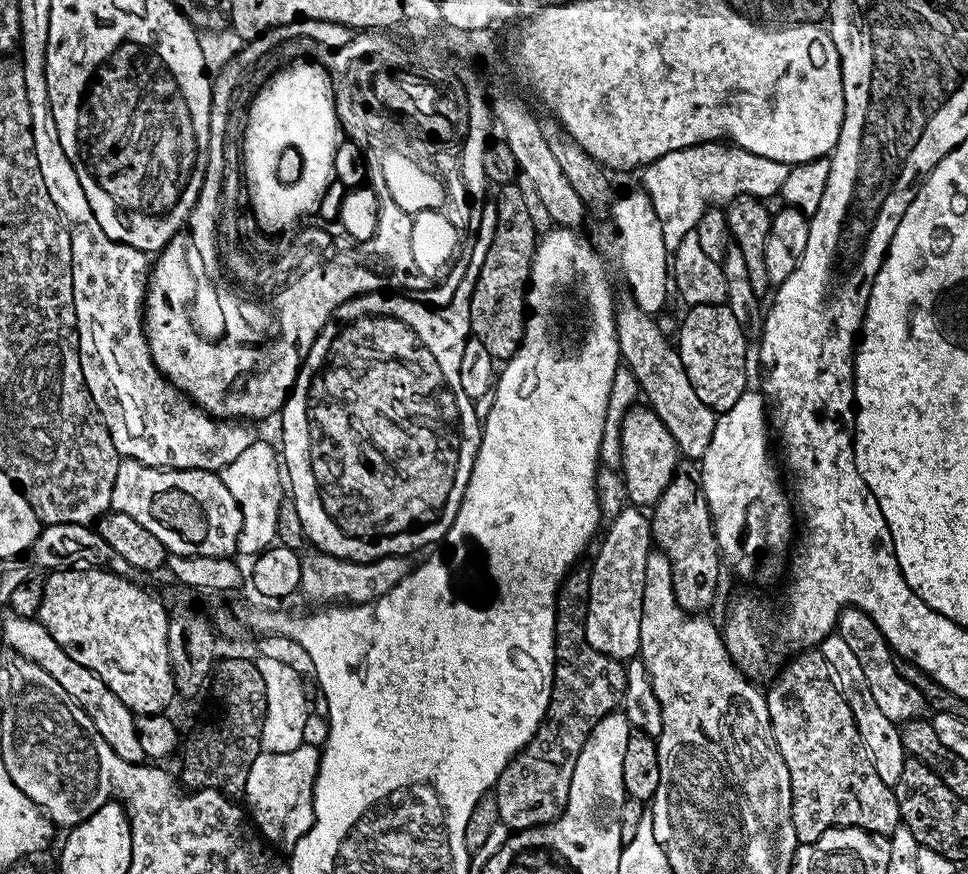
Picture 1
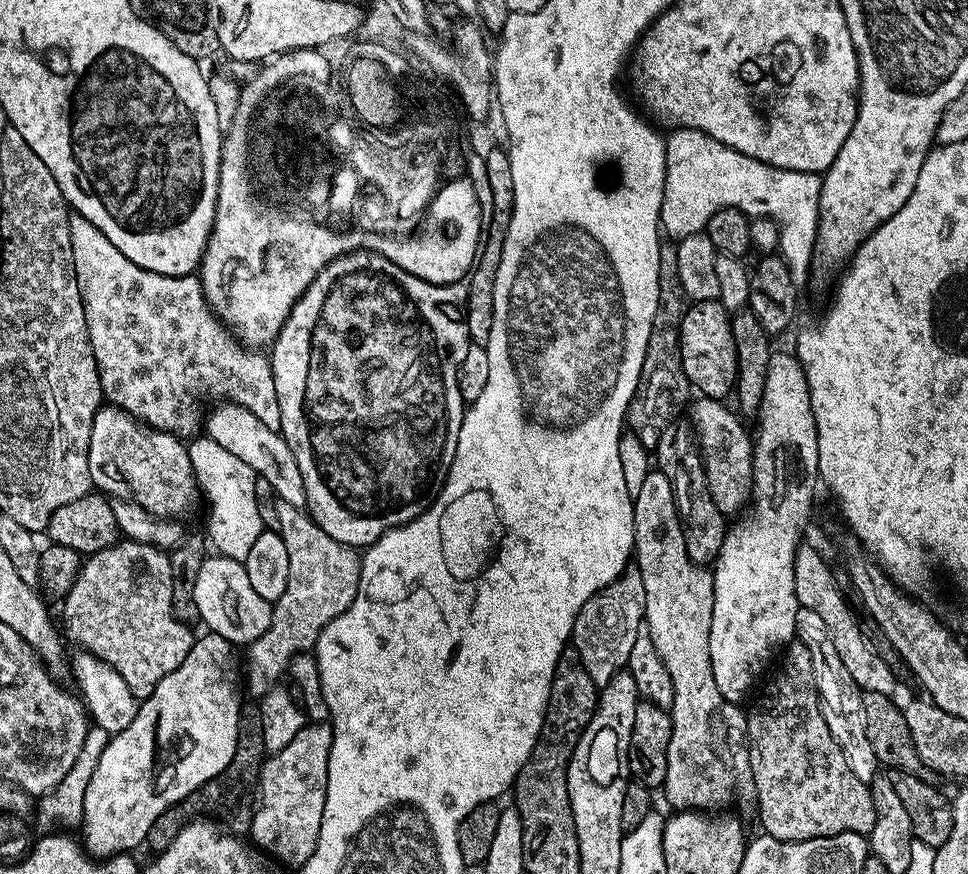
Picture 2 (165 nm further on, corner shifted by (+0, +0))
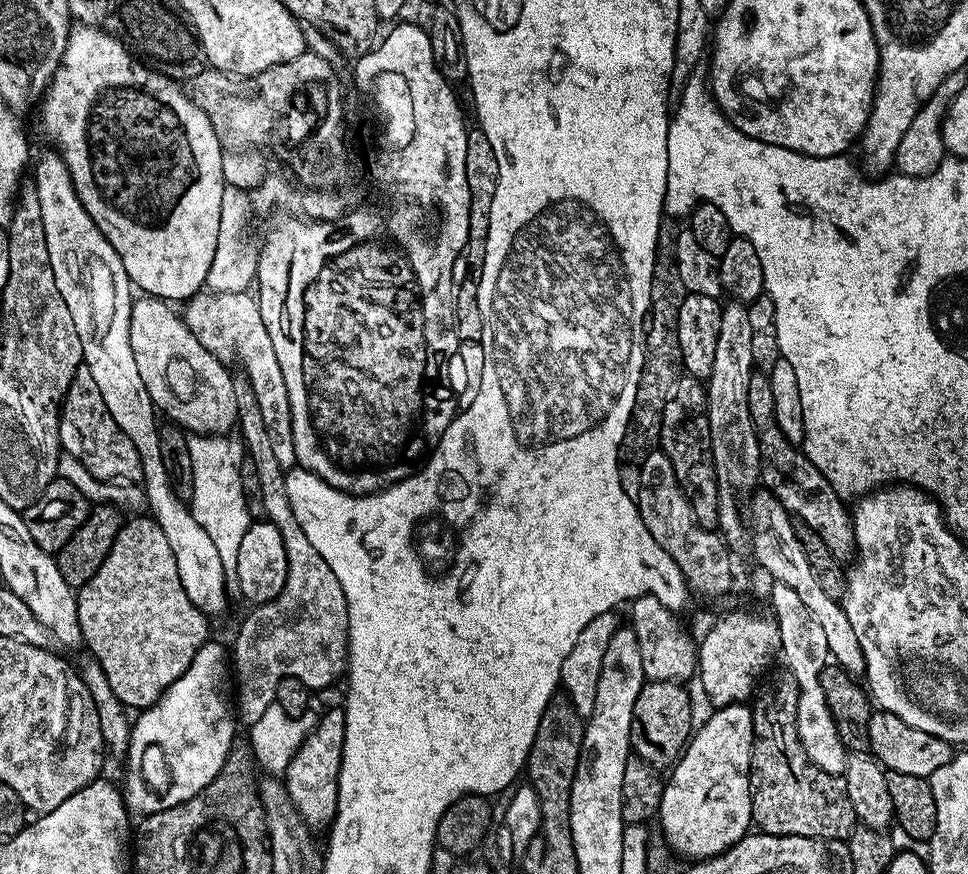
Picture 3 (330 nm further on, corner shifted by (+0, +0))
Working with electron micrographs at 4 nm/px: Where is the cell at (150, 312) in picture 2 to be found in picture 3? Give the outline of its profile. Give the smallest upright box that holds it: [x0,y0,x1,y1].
[182,290,296,470]

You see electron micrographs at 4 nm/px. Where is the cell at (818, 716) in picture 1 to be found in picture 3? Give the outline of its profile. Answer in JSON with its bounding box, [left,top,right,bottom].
[748,674,858,840]

